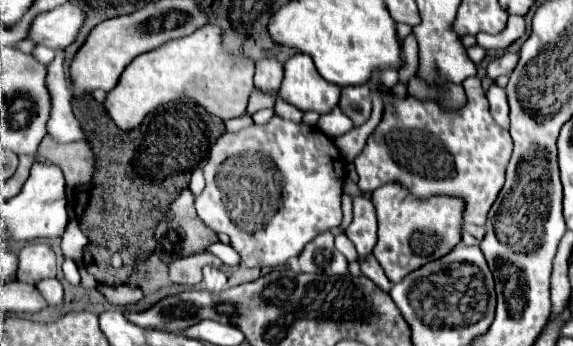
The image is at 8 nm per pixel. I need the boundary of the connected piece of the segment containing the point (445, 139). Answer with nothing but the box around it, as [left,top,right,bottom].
[354,76,512,226]

